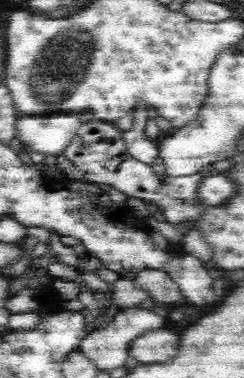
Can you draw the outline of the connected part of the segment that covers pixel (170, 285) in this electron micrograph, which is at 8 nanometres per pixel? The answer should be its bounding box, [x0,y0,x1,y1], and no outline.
[133,269,182,304]

